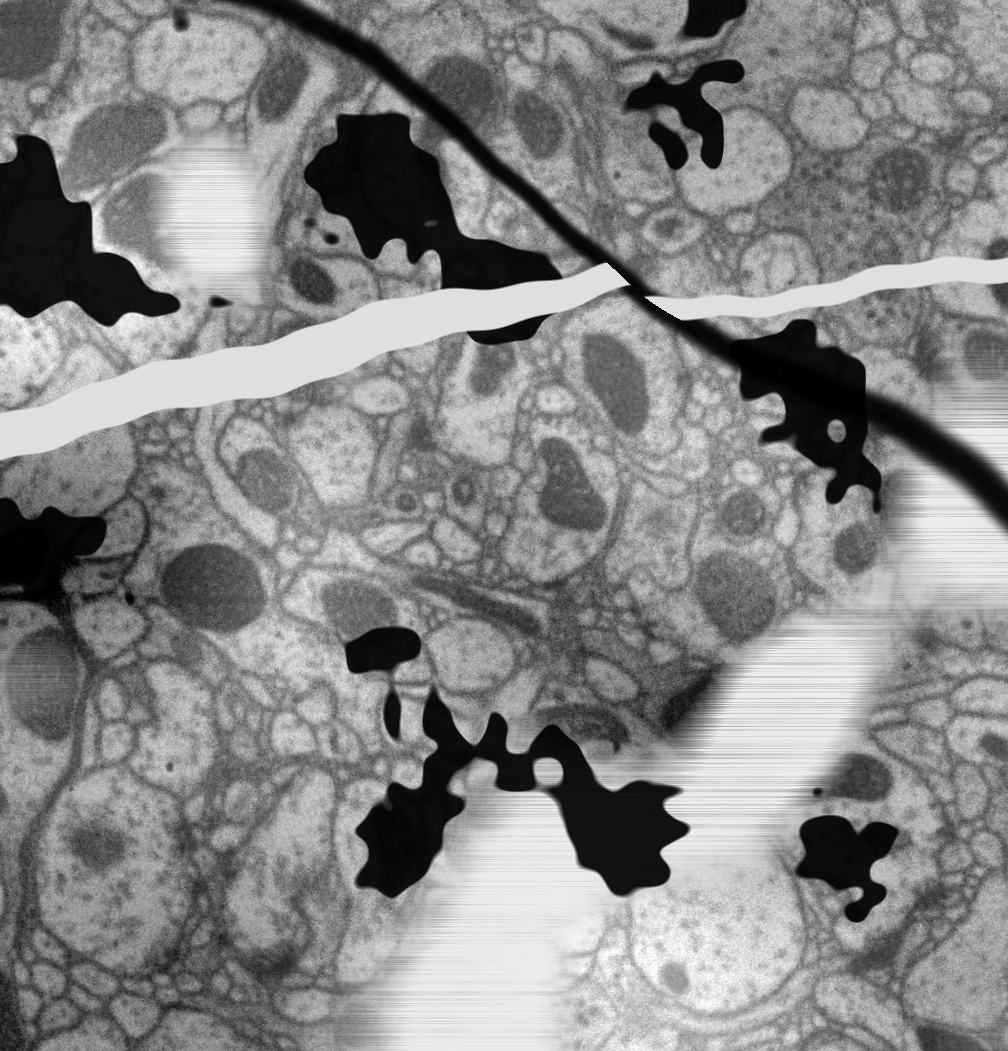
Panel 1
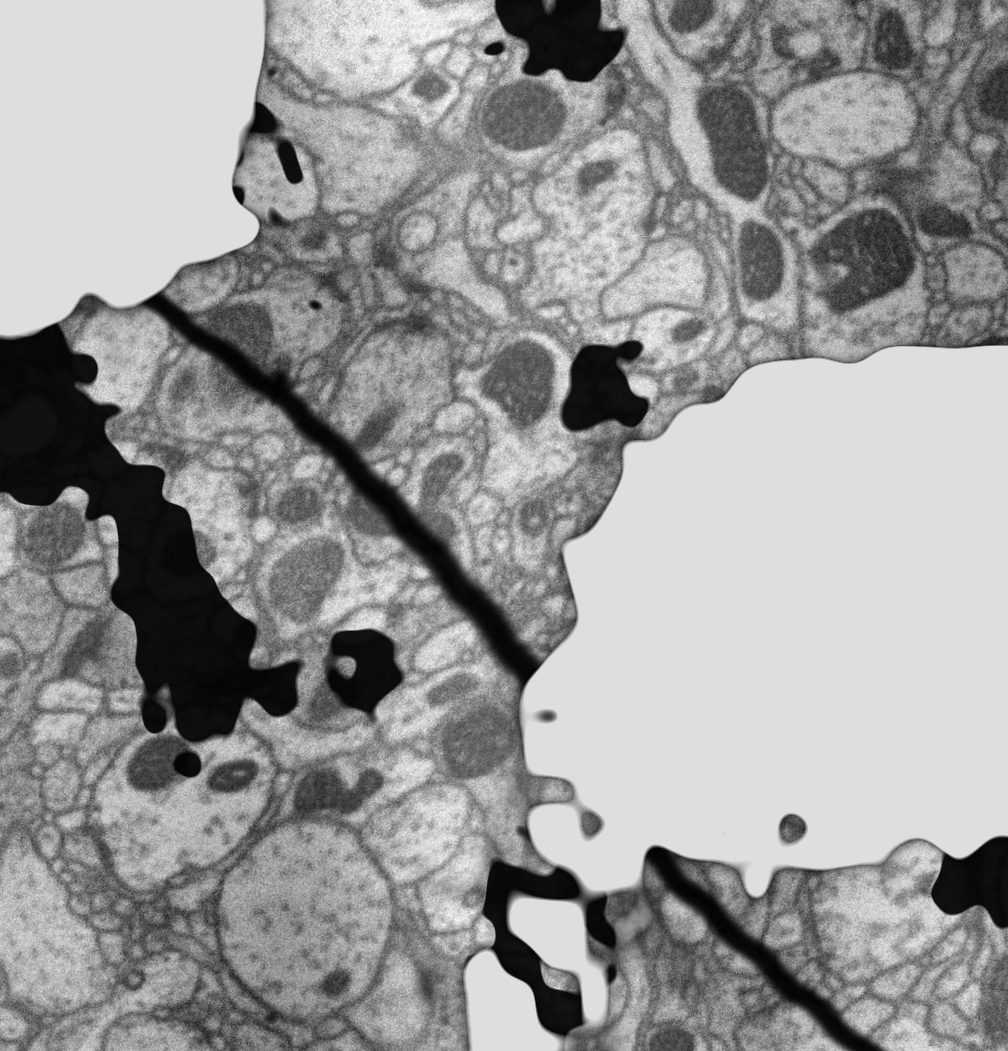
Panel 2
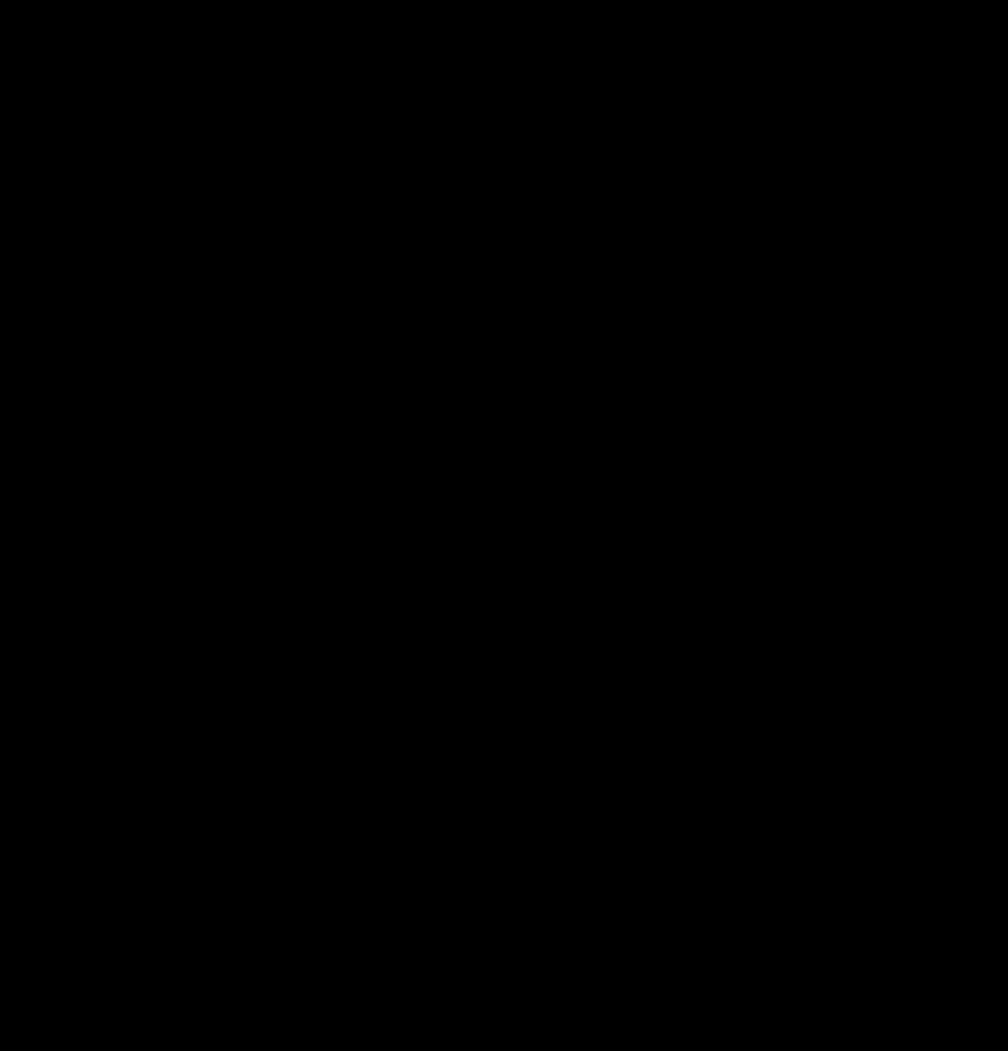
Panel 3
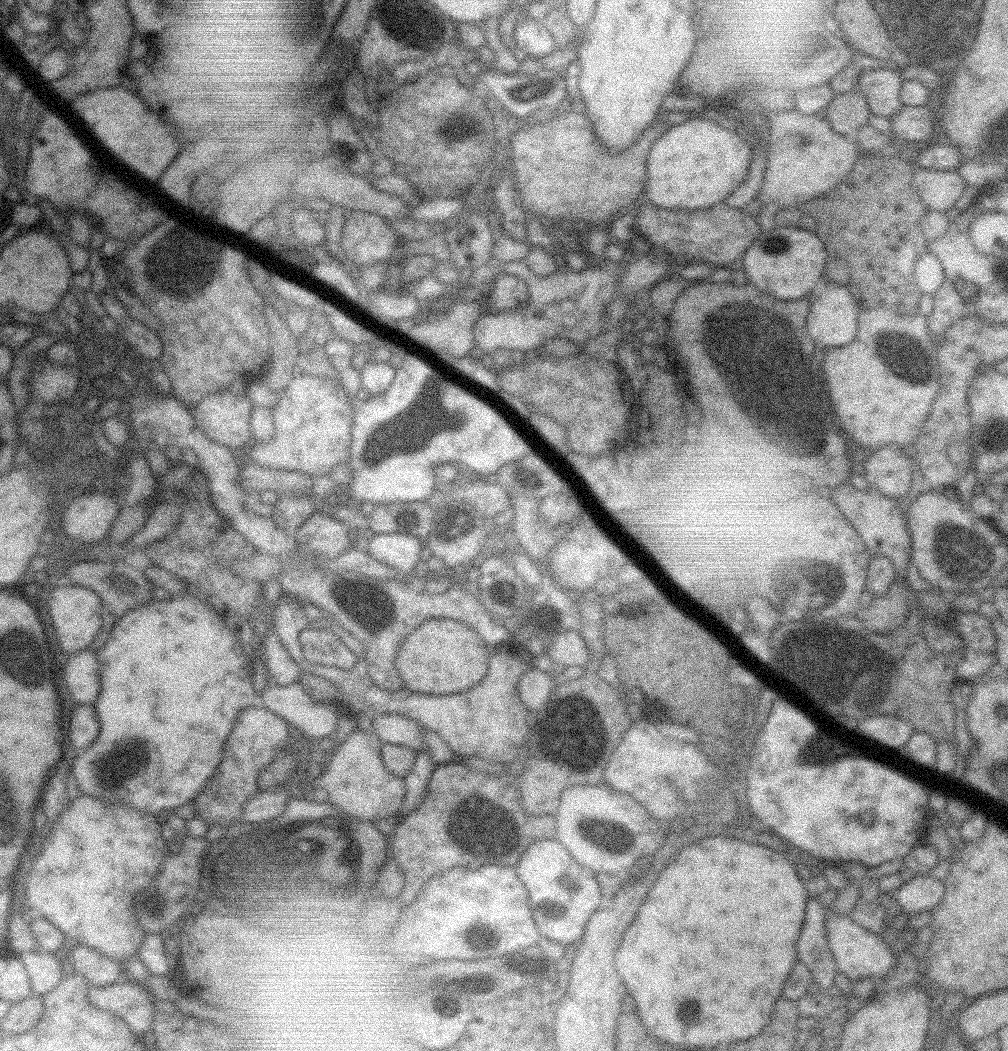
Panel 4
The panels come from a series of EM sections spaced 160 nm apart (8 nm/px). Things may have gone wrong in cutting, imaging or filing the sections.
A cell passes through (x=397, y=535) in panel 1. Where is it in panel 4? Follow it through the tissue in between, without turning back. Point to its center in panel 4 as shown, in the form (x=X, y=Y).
(x=328, y=536)

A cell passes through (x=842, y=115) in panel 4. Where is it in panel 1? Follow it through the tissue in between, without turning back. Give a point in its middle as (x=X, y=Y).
(x=868, y=71)

